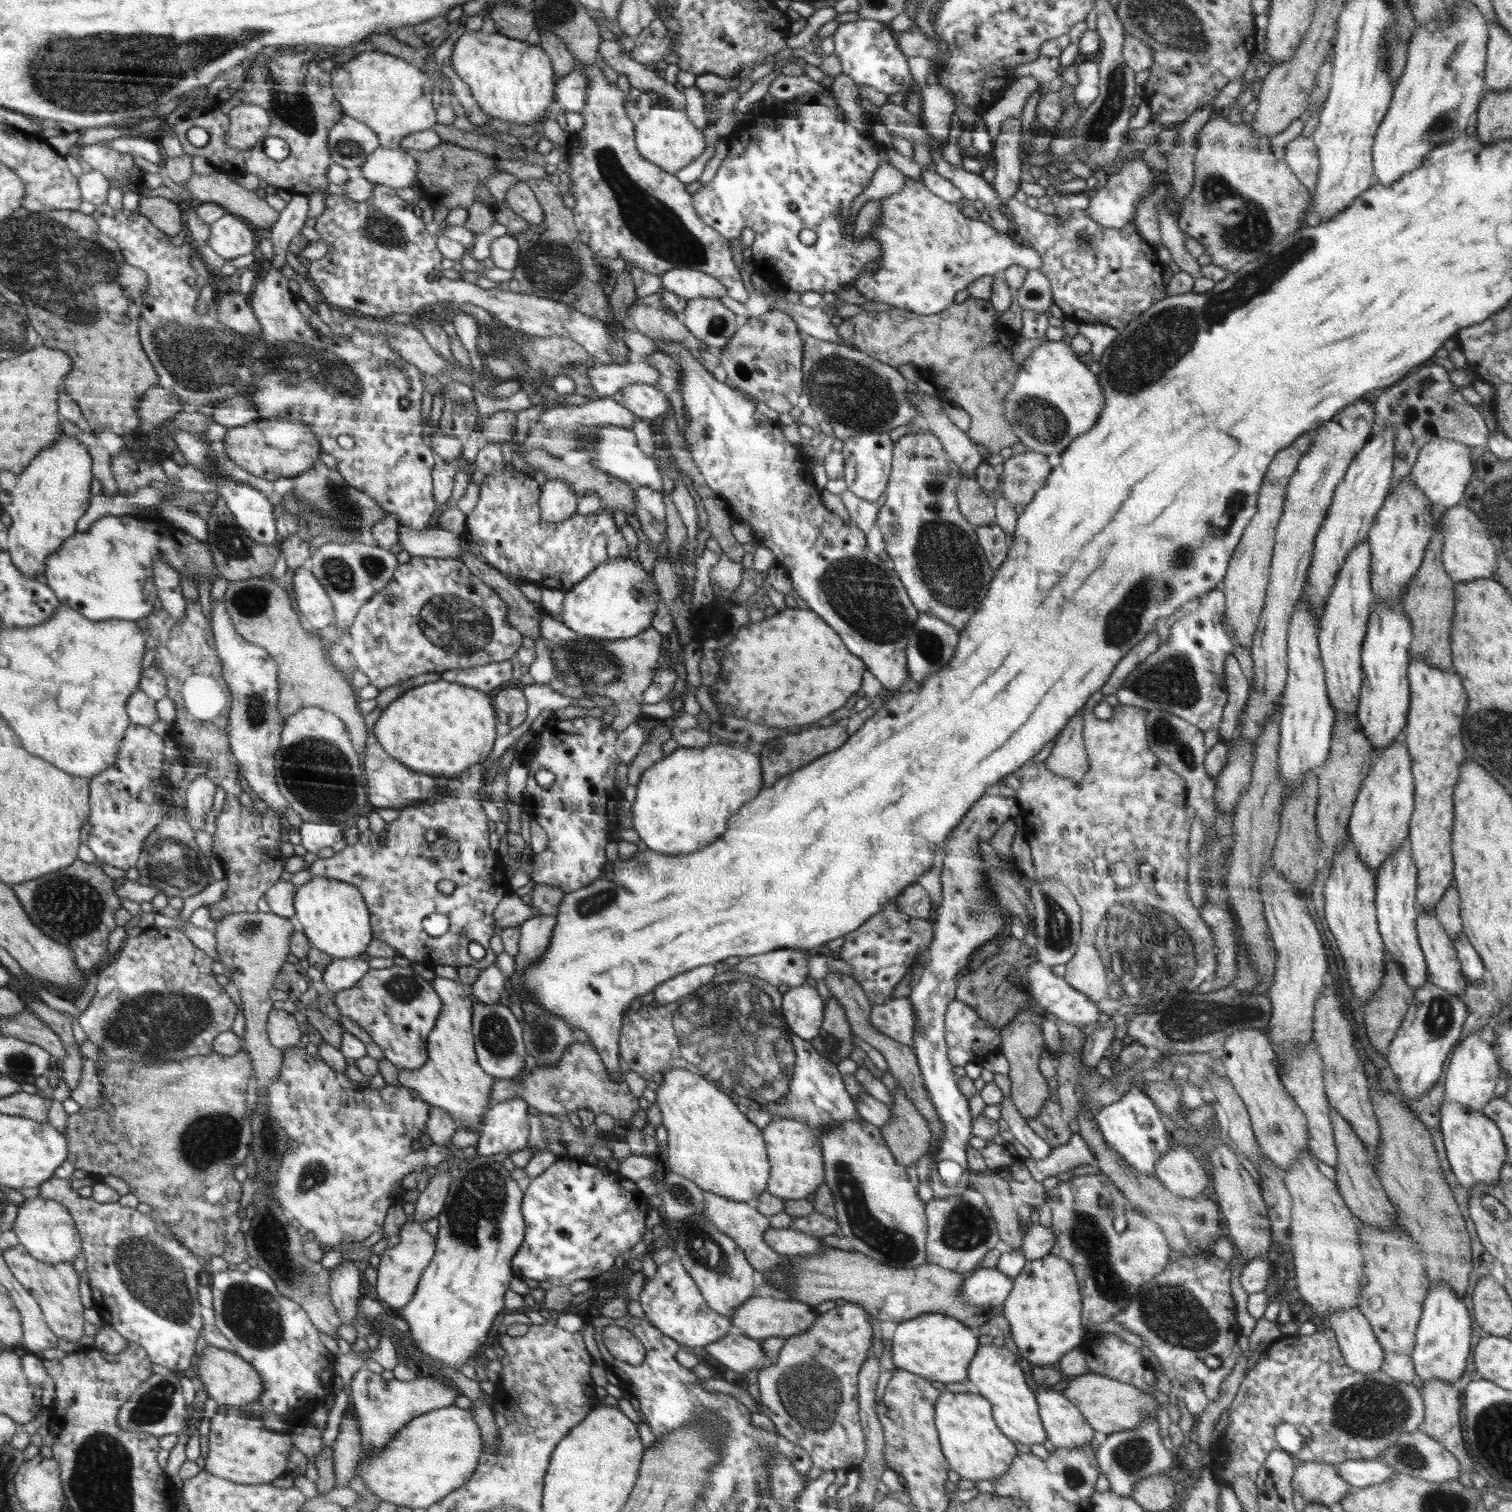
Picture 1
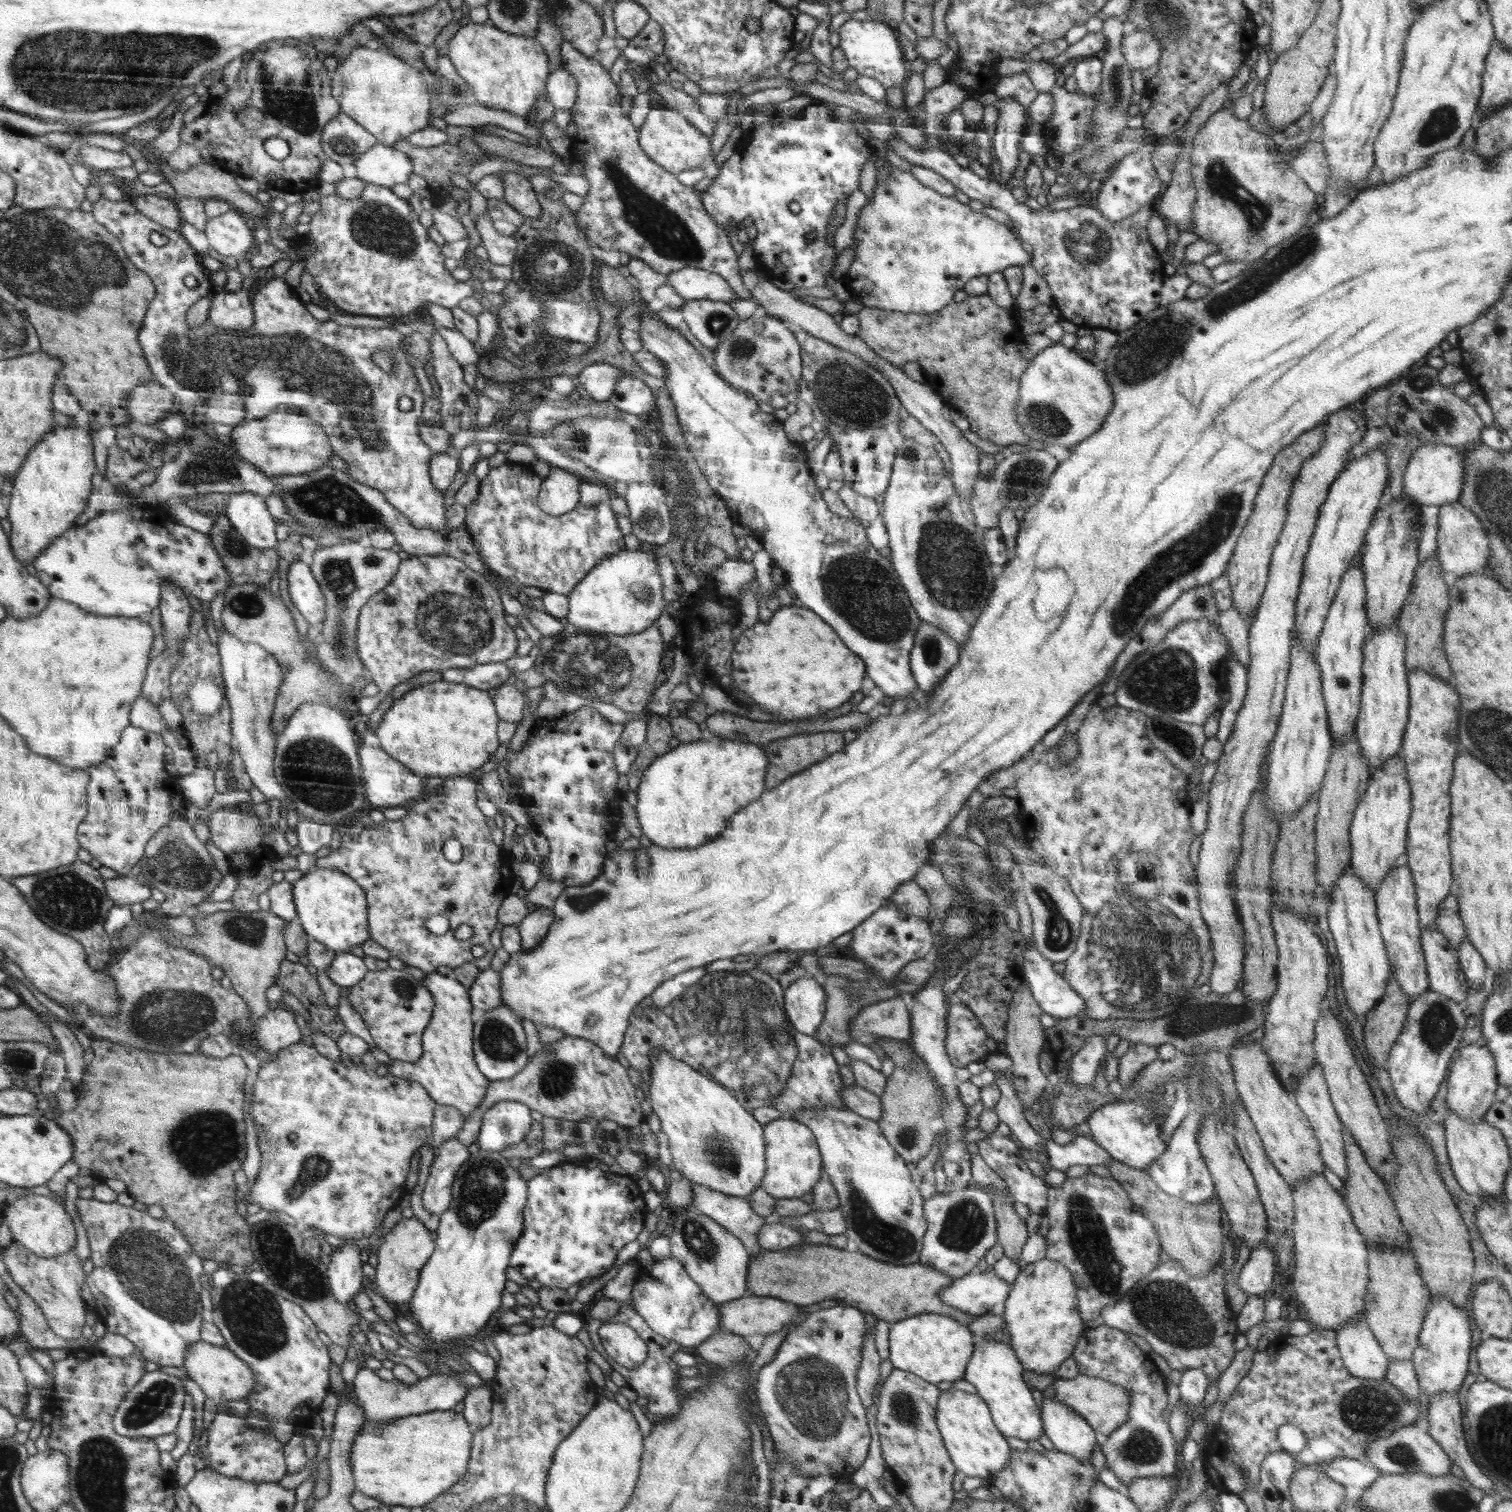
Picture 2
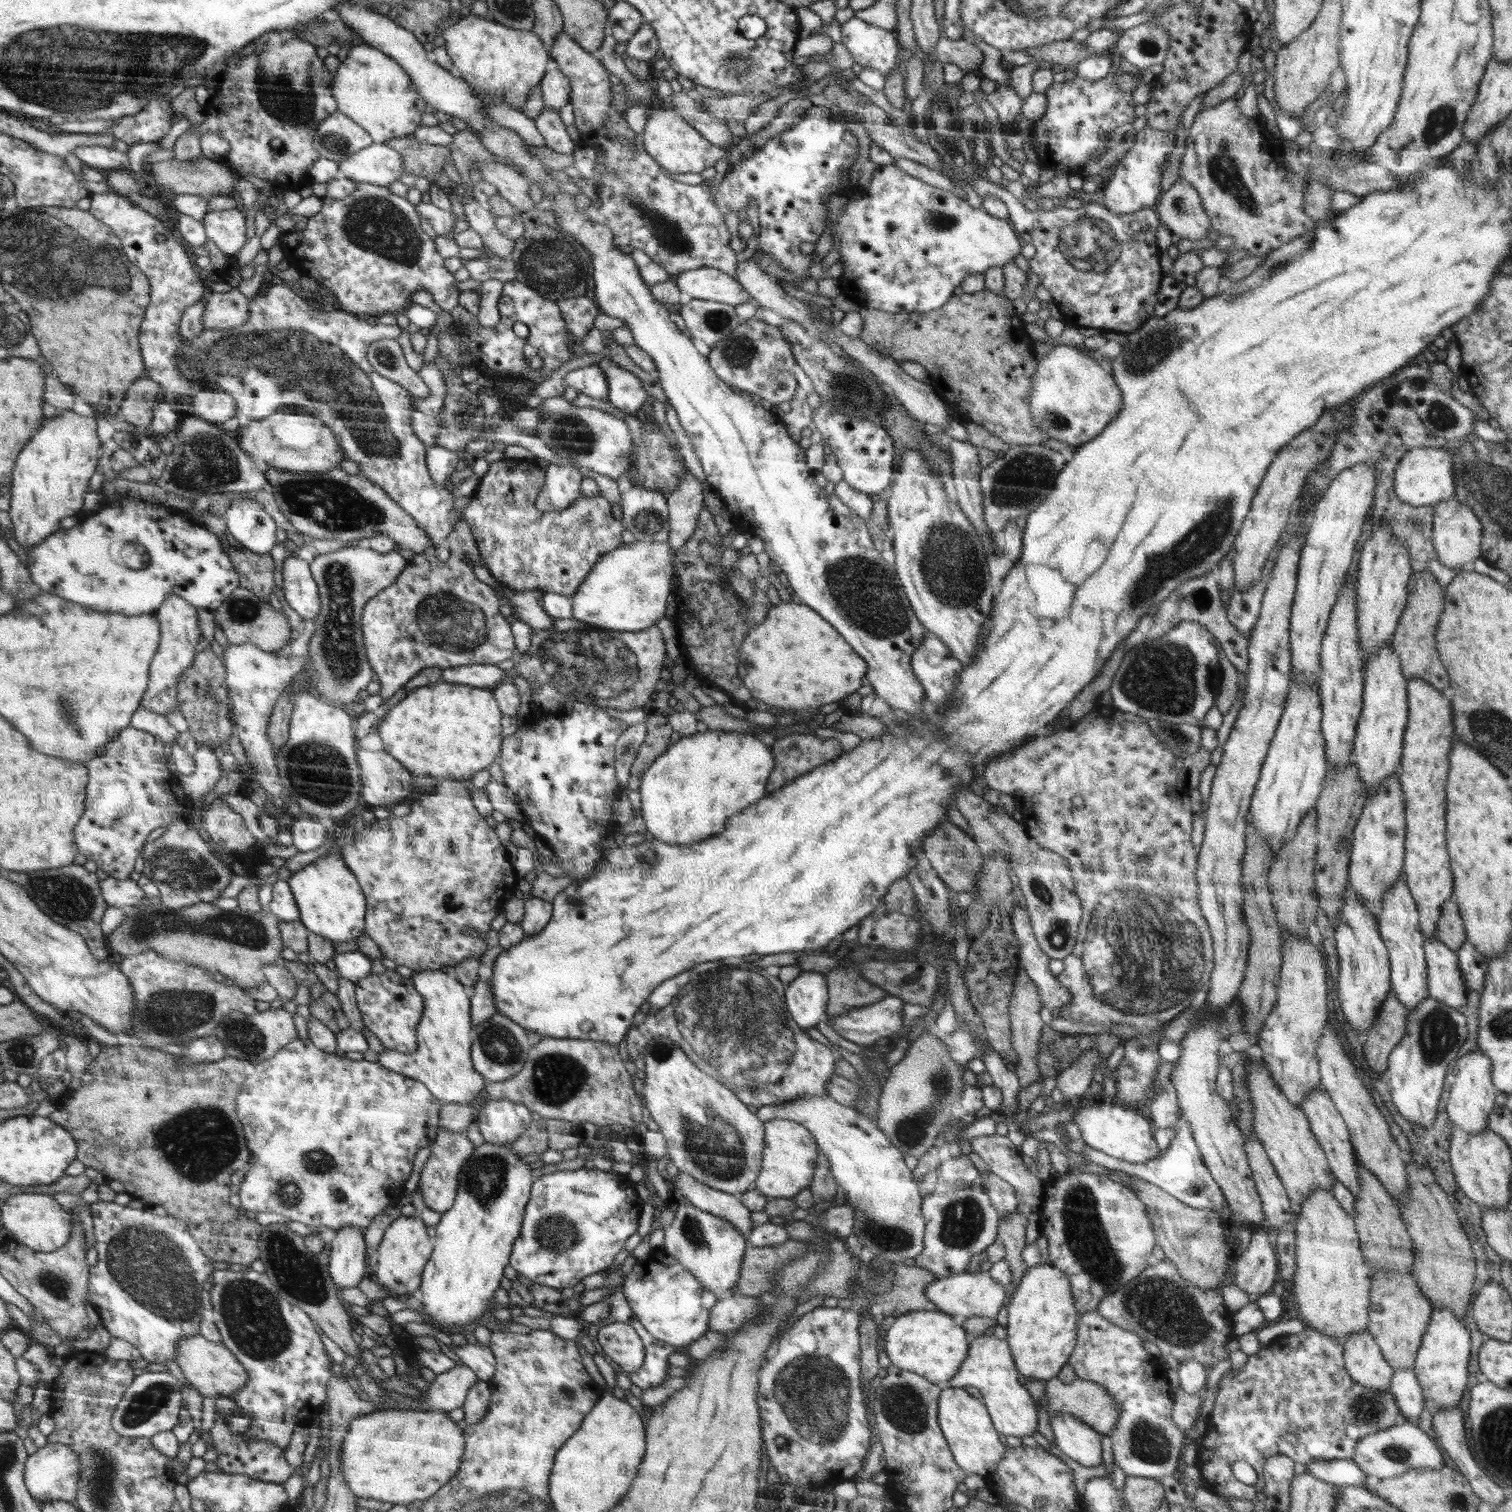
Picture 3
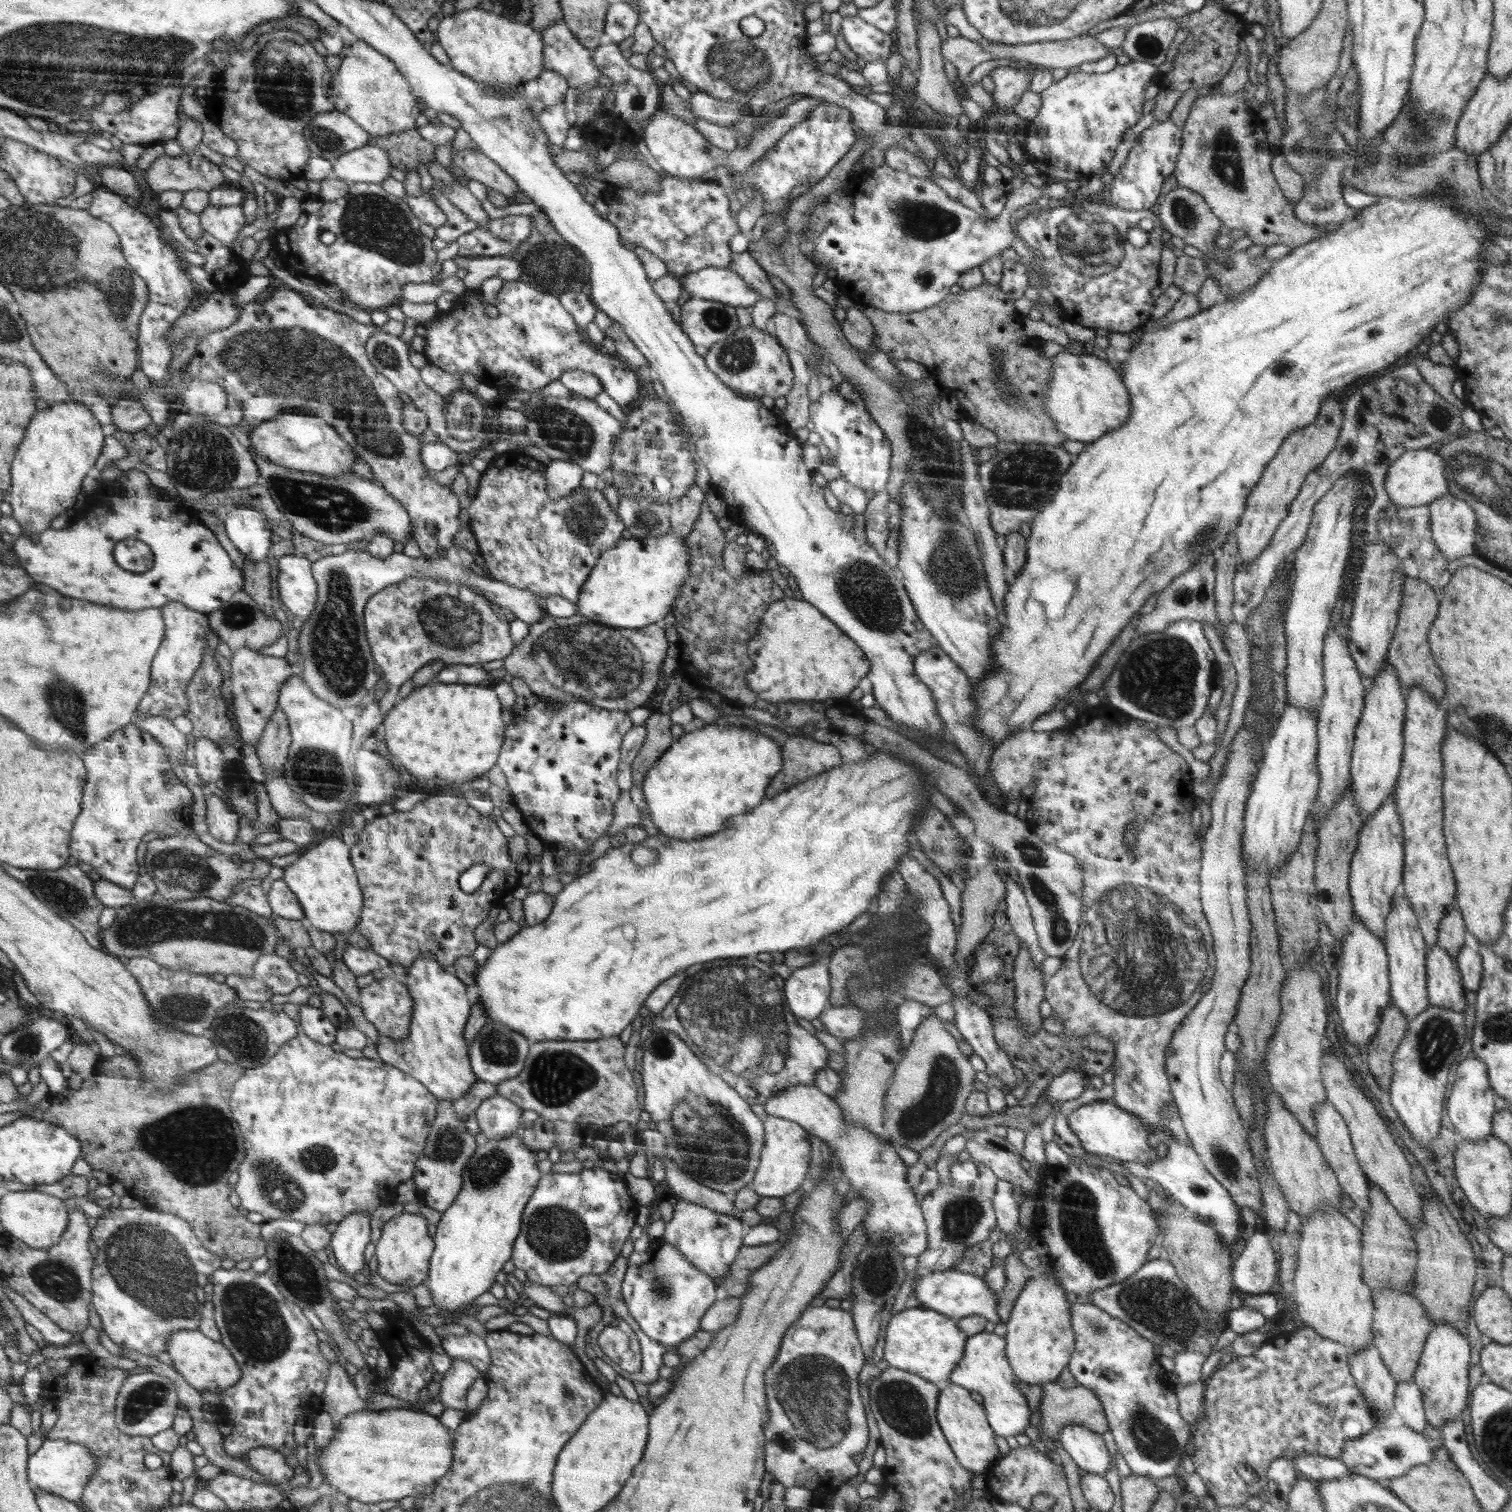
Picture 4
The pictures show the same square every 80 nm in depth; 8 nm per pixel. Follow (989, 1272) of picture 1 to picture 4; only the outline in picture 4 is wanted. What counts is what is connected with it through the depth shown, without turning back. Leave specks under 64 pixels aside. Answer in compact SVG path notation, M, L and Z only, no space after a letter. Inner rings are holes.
M956 1270L924 1273L923 1278L917 1280L913 1289L913 1298L923 1308L952 1316L953 1319L961 1319L970 1315L985 1316L988 1321L994 1324L1002 1323L997 1312L999 1296L1000 1292L990 1290L983 1277Z

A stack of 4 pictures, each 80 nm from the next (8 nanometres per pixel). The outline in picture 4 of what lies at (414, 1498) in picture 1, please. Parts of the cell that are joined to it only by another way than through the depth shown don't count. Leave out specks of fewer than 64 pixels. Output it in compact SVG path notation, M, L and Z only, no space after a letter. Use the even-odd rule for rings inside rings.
M400 1407L382 1411L359 1410L348 1414L339 1422L337 1431L330 1442L322 1448L315 1462L320 1467L324 1482L350 1499L373 1506L382 1500L400 1501L406 1496L424 1498L430 1495L438 1480L452 1468L454 1446L454 1435L436 1416Z

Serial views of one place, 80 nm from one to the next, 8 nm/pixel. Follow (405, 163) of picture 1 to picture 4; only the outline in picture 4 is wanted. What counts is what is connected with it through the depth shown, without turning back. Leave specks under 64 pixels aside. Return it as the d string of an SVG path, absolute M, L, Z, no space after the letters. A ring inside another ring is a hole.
M377 144L357 148L333 163L331 177L352 183L379 184L392 174L388 153Z

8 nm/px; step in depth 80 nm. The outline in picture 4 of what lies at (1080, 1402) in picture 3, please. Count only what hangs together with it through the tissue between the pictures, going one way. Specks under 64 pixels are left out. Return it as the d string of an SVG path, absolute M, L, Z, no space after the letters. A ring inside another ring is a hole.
M1055 1382L1043 1383L1041 1387L1043 1390L1039 1406L1041 1420L1037 1429L1041 1441L1047 1447L1051 1448L1051 1440L1059 1440L1059 1430L1064 1428L1066 1424L1080 1424L1100 1434L1109 1430L1103 1405L1089 1388L1080 1385L1074 1388L1062 1388Z

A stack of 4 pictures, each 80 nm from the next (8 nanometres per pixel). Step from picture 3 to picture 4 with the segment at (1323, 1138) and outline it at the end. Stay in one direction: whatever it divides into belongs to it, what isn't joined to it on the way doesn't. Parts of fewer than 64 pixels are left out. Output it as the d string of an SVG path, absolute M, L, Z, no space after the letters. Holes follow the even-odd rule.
M1325 1100L1314 1108L1314 1120L1316 1120L1316 1137L1320 1151L1324 1155L1328 1166L1333 1170L1337 1182L1344 1193L1348 1194L1352 1202L1361 1208L1363 1212L1369 1209L1368 1183L1358 1161L1356 1161L1351 1136L1343 1117L1336 1111L1334 1105Z

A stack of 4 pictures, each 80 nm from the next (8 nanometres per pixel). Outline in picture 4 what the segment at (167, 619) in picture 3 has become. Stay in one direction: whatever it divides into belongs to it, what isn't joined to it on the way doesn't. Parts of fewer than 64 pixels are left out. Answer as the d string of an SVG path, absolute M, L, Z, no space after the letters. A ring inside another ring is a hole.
M181 602L168 603L160 608L166 621L166 639L151 665L151 685L143 697L137 714L142 717L162 716L173 721L188 711L187 686L194 677L194 670L202 663L204 647L207 647L206 631L209 630L207 614L192 610Z

